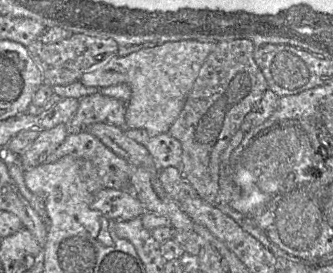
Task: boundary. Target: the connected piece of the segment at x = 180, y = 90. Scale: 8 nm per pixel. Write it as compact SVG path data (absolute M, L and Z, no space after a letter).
M195 40L166 42L156 47L131 53L125 57L116 56L102 60L93 68L87 70L81 76L79 82L86 87L97 88L105 88L117 84L128 85L131 89L131 97L126 106L125 128L143 129L150 136L167 134L183 109L202 64L214 47L215 44Z

